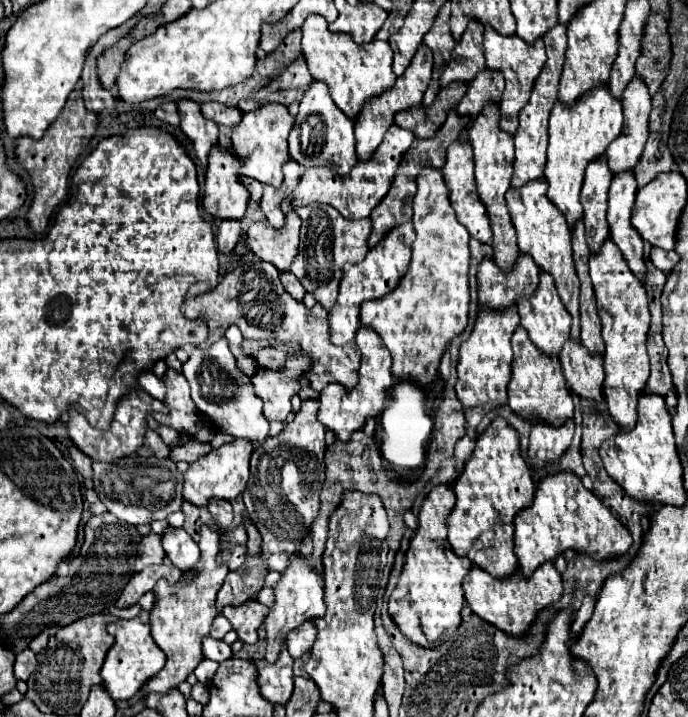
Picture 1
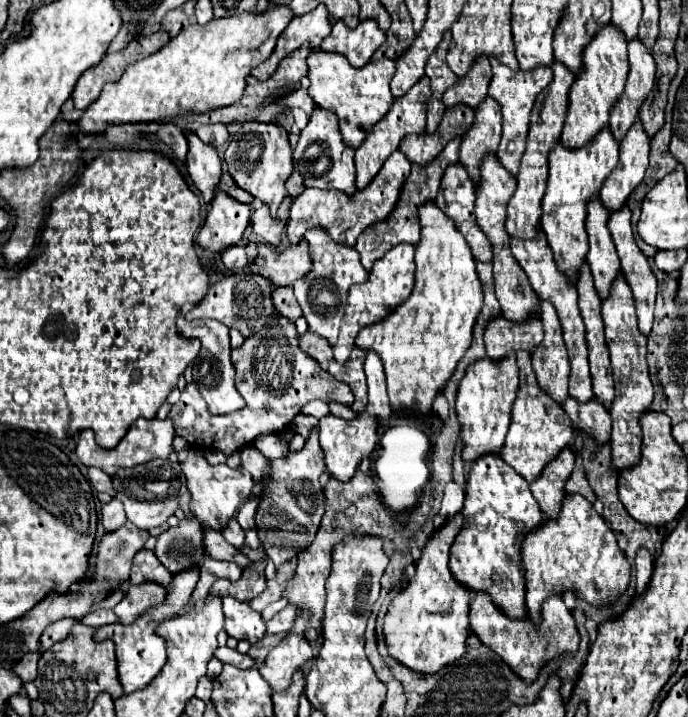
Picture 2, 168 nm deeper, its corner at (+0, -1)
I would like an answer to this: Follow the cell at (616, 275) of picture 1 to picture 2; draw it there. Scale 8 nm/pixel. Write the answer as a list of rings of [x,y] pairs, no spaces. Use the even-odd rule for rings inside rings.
[[[623,273],[617,275],[609,295],[603,299],[601,315],[605,321],[605,337],[607,337],[607,345],[611,353],[611,369],[613,369],[613,381],[615,381],[615,399],[611,403],[609,413],[613,419],[613,431],[611,431],[613,465],[619,471],[621,467],[631,467],[639,459],[639,453],[641,453],[639,415],[645,409],[649,409],[653,401],[653,383],[649,379],[647,361],[645,361],[647,337],[637,327],[635,299]]]

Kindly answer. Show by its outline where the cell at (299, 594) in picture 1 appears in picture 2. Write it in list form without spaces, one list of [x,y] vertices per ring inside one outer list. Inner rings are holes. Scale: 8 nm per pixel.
[[[297,607],[293,627],[283,641],[269,651],[263,665],[259,667],[263,679],[273,687],[273,691],[283,691],[291,683],[291,675],[307,659],[313,657],[311,645],[305,639],[303,631],[311,625],[311,611]]]

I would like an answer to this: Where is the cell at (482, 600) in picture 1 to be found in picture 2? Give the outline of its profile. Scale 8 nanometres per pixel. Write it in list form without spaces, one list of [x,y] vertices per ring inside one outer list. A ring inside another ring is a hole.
[[[475,591],[471,609],[469,609],[469,621],[471,621],[471,631],[479,635],[483,643],[487,643],[493,651],[497,651],[517,675],[525,677],[525,681],[537,679],[537,673],[543,663],[553,659],[555,655],[569,651],[575,653],[579,647],[579,633],[575,629],[575,619],[571,611],[565,607],[561,595],[553,593],[543,601],[541,607],[541,621],[539,623],[529,623],[529,619],[513,619],[507,617],[485,591]]]

